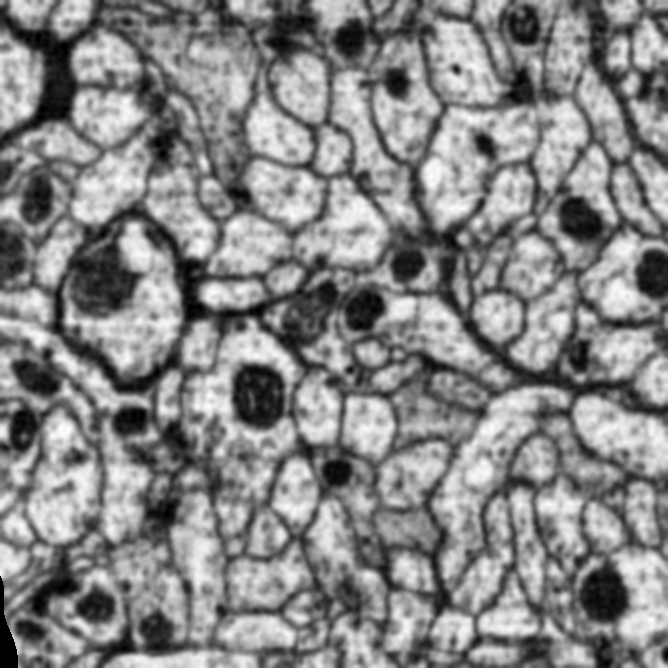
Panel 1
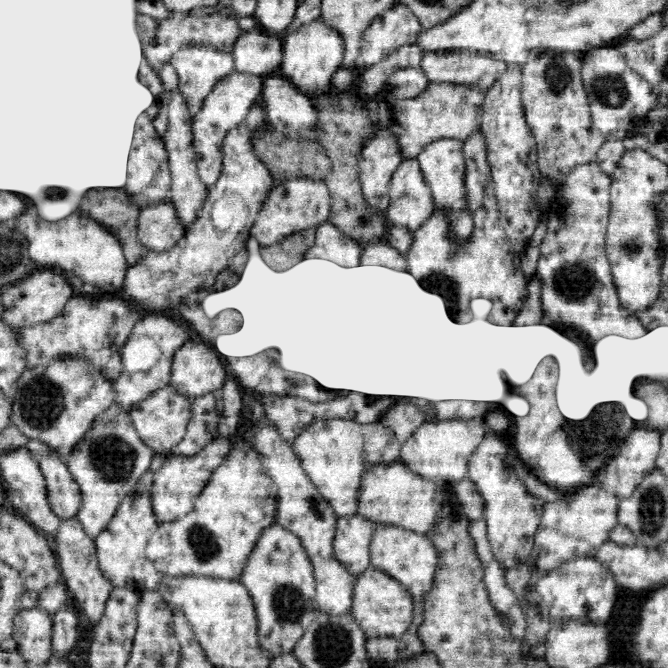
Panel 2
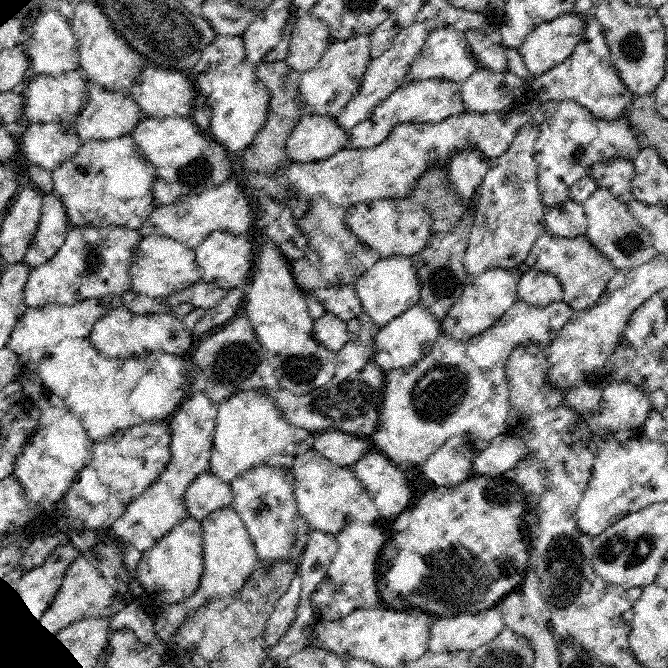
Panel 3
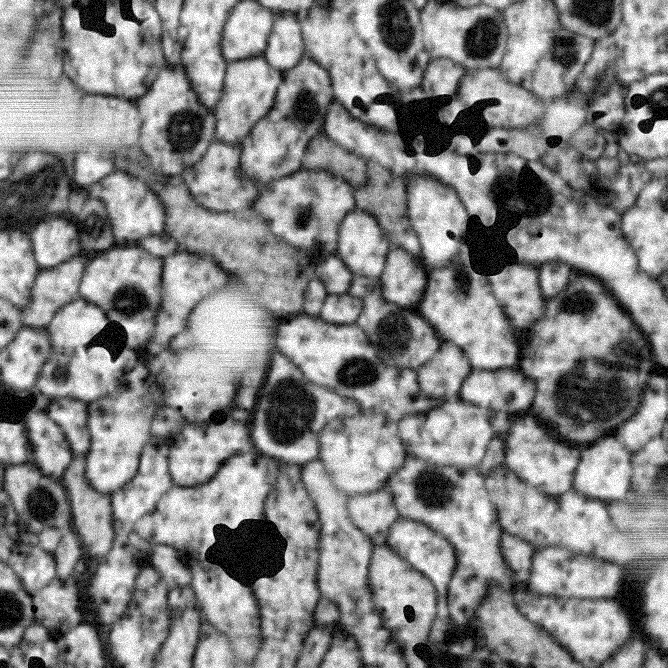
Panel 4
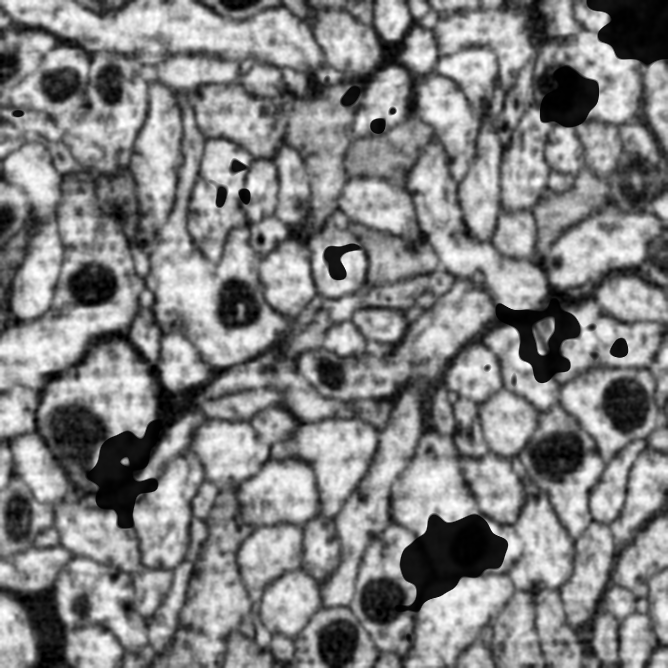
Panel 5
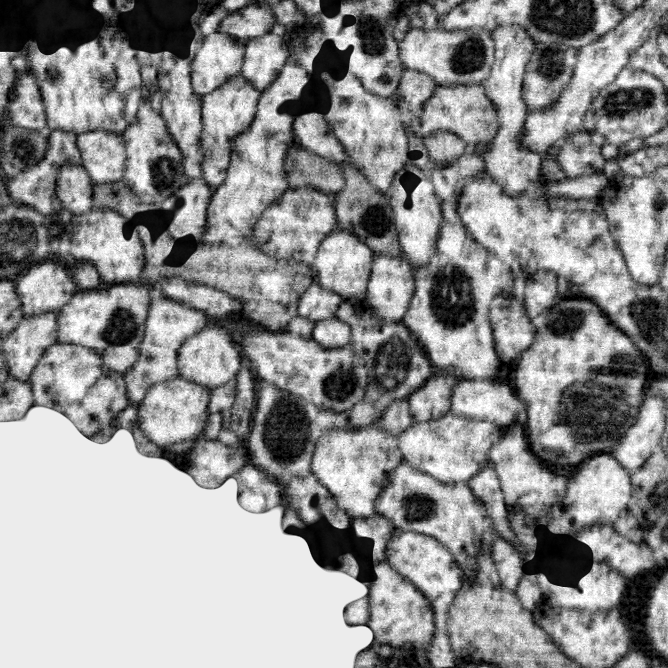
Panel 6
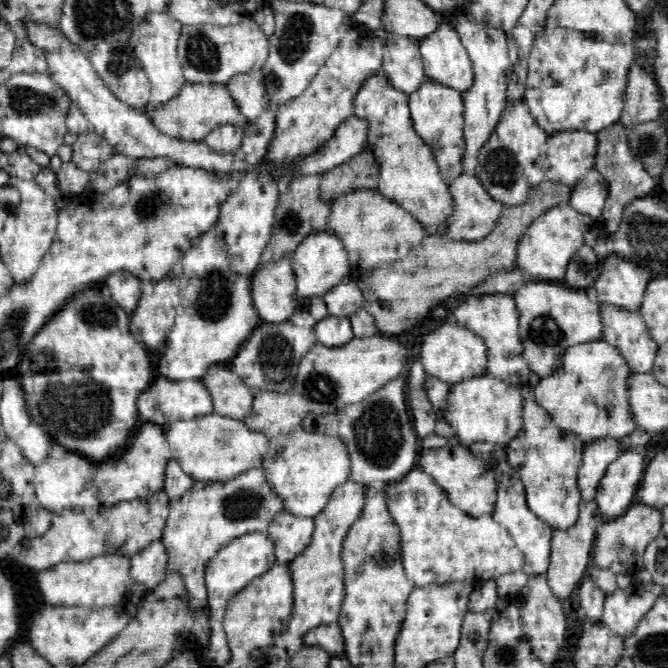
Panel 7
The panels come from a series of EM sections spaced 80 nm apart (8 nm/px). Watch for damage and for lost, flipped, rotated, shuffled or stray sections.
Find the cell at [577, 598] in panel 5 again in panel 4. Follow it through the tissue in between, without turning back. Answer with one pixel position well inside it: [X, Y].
[93, 515]

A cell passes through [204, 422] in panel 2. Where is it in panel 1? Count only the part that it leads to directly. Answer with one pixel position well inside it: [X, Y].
[487, 279]

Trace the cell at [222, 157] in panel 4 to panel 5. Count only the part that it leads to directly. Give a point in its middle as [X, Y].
[514, 236]

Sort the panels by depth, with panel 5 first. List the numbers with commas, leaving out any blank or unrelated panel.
5, 2, 1, 3, 6, 7, 4

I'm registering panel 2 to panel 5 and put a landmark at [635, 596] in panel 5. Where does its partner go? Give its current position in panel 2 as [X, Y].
[32, 596]

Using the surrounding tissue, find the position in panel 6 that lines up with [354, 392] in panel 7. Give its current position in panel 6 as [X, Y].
[313, 392]

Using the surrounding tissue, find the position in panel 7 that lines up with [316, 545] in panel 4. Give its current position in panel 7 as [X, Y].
[341, 567]

